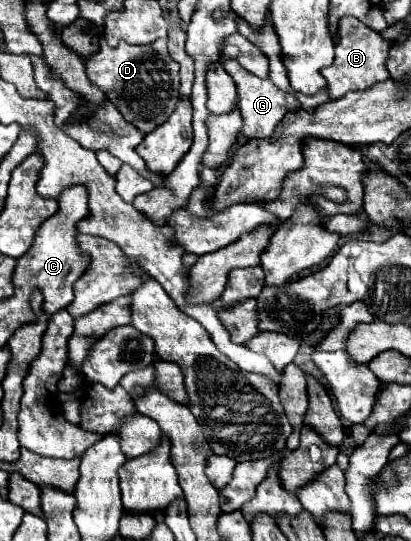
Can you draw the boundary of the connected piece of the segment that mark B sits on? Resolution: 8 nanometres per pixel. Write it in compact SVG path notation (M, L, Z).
M352 16L342 18L340 26L338 26L336 58L334 58L332 66L322 70L322 76L328 82L330 100L338 100L350 90L366 90L366 88L374 86L376 82L382 82L382 80L390 78L388 72L386 72L386 66L384 66L388 48L390 48L390 42L382 40L378 32L366 28L360 20L354 20Z

